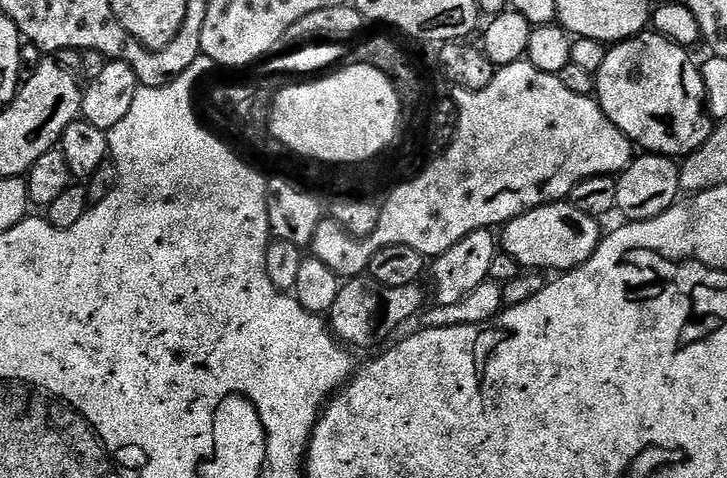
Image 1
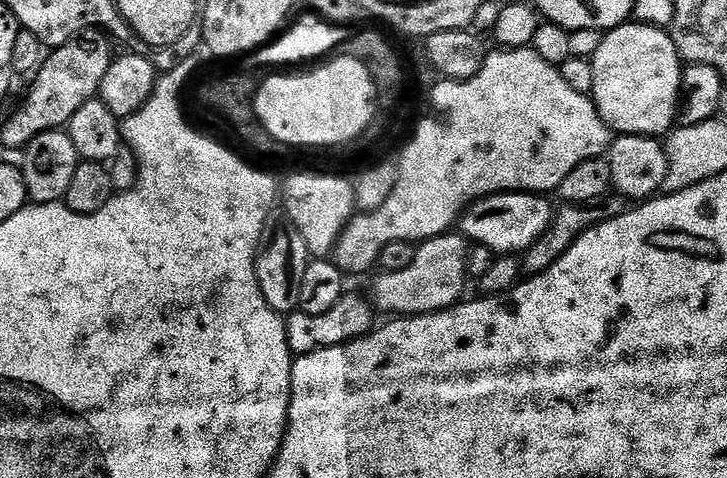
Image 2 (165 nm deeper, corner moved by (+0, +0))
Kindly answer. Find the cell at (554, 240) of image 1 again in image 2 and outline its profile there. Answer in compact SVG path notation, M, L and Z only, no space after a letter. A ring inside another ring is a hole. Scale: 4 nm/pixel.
M495 192L492 196L484 196L465 208L463 216L458 221L459 231L473 245L481 244L497 254L522 254L550 226L554 208L544 200L547 199L543 195L531 192Z

